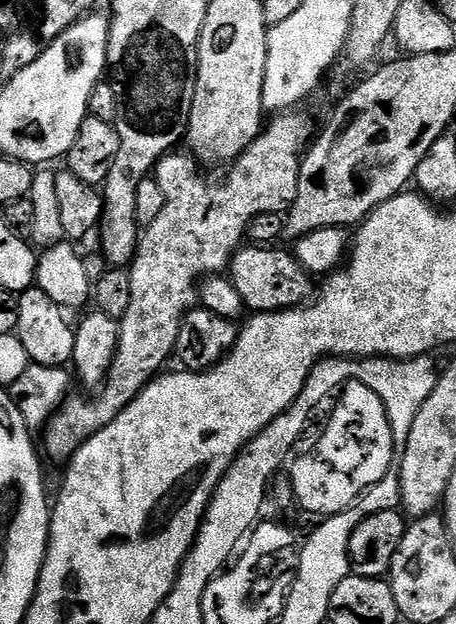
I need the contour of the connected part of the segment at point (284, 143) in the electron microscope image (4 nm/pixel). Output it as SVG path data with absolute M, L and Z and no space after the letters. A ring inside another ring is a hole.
M282 111L271 116L274 118L265 122L262 134L229 166L230 178L227 181L209 181L201 173L203 170L199 162L186 151L171 151L154 166L152 175L156 183L160 183L160 191L164 191L166 202L156 223L141 230L138 249L128 266L132 279L132 299L128 303L128 311L124 311L118 321L118 346L112 359L112 367L95 392L99 392L95 397L67 396L49 417L40 433L40 445L44 453L46 448L46 453L52 460L69 462L74 452L89 437L108 427L108 423L112 423L112 419L116 419L116 415L120 415L120 411L124 411L124 407L128 407L128 403L132 403L132 399L142 393L142 388L163 372L162 364L169 357L175 356L180 323L198 301L200 282L211 275L222 275L229 270L231 259L247 240L252 219L256 215L285 214L289 210L290 204L296 199L302 158L316 133L309 115L298 112L302 111Z

